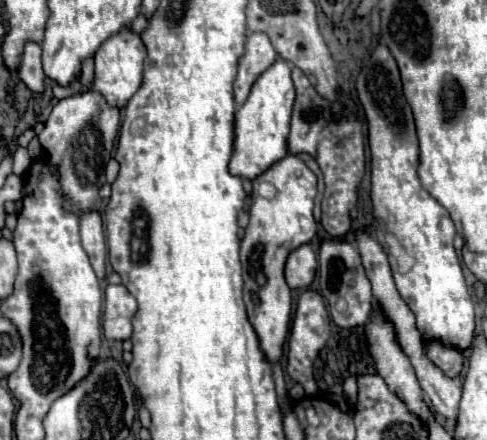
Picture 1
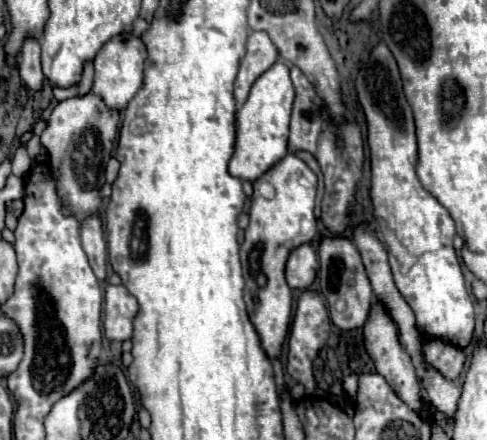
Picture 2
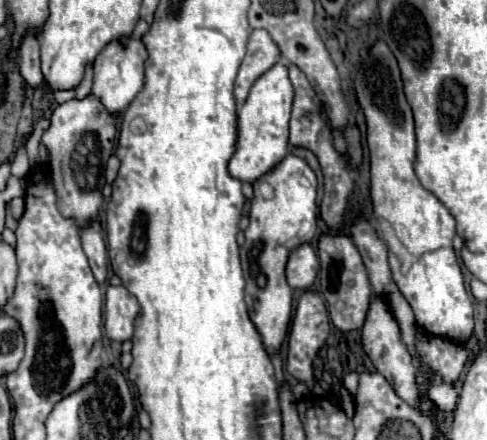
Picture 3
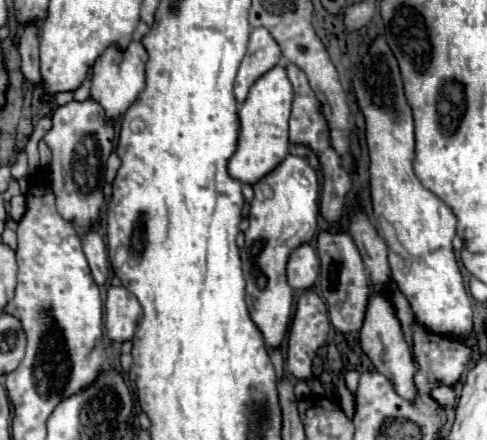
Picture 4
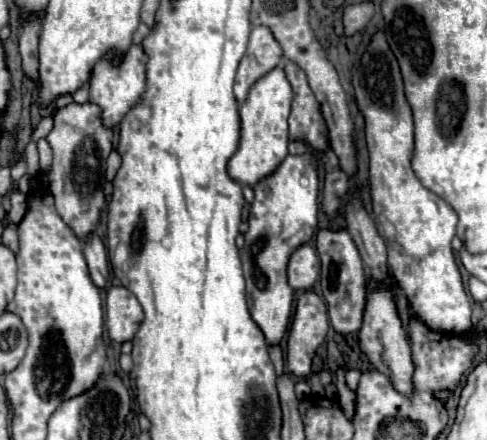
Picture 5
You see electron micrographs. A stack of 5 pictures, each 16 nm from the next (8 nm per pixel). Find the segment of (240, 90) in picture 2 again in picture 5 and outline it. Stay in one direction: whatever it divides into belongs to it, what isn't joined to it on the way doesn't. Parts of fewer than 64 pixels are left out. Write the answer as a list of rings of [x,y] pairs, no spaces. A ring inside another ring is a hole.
[[[266,26],[252,28],[248,50],[238,66],[238,74],[234,82],[234,96],[238,104],[246,100],[250,86],[258,78],[262,78],[266,72],[270,72],[280,64],[280,56],[282,56],[282,48],[274,40],[270,30]]]

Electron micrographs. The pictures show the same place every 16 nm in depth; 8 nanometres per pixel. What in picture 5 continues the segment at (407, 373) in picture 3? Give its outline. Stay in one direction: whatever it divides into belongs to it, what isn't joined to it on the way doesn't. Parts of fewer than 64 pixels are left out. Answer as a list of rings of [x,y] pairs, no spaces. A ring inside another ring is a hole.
[[[370,284],[370,288],[372,288],[372,292],[368,294],[364,324],[360,328],[360,348],[370,358],[374,368],[378,372],[384,372],[384,376],[390,378],[390,382],[402,396],[412,396],[412,372],[416,368],[412,364],[410,344],[406,342],[402,322],[398,318],[396,306],[392,302],[392,292],[388,288],[374,288],[374,284]]]

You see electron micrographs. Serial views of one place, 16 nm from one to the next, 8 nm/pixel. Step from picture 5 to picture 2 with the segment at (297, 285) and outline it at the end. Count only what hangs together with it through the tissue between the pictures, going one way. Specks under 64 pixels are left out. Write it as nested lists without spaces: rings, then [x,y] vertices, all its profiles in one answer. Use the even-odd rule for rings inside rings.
[[[308,244],[292,250],[286,262],[286,280],[290,288],[308,288],[318,270],[318,258]]]

